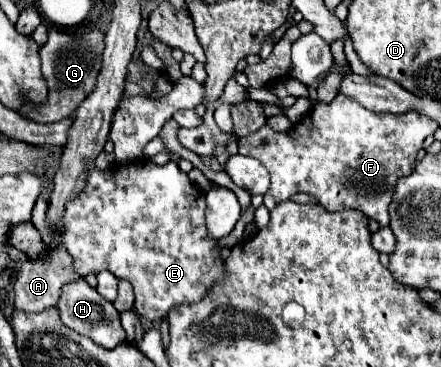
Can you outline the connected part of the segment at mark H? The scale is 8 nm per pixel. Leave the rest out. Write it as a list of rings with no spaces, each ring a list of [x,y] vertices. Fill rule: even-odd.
[[[75,280],[75,282],[63,286],[57,310],[59,310],[65,326],[91,338],[93,342],[97,342],[99,346],[103,346],[107,350],[113,350],[115,346],[119,346],[127,340],[125,330],[123,330],[121,320],[119,320],[119,312],[115,310],[115,306],[111,302],[107,302],[103,296],[99,296],[97,290],[91,288],[85,280]]]

